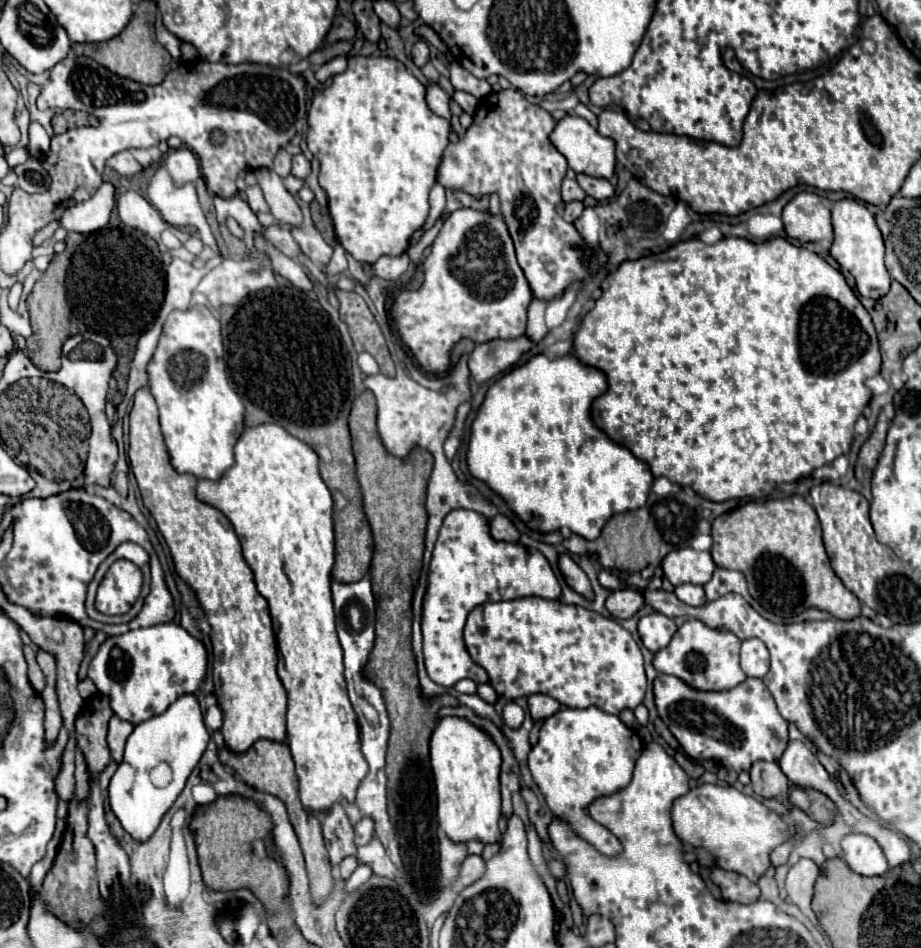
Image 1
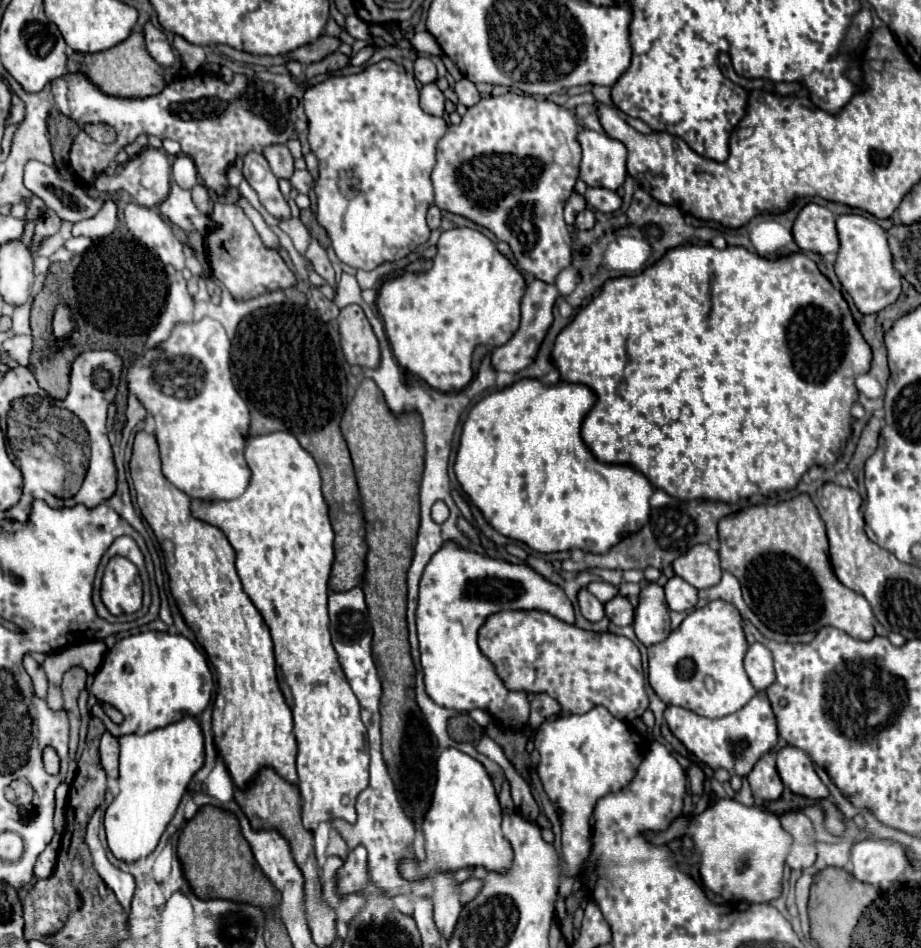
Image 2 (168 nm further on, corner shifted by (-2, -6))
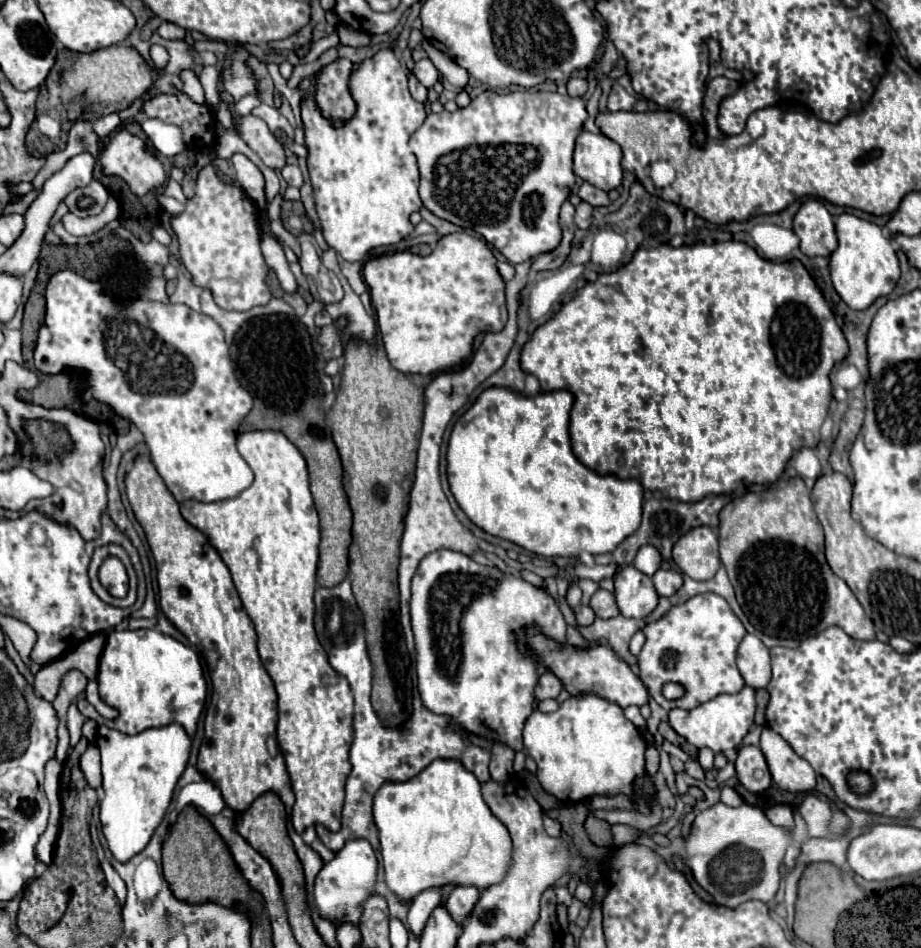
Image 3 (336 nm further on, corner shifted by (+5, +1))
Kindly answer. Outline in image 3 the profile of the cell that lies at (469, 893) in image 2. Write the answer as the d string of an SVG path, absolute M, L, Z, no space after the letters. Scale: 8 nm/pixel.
M453 887L447 903L445 903L445 909L449 911L449 915L459 923L463 925L467 921L467 917L471 915L475 903L479 899L479 891L473 889L473 887Z

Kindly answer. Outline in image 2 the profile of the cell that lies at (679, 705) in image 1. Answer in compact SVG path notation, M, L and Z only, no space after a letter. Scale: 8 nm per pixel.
M758 692L744 708L740 708L734 714L722 716L722 718L706 718L700 716L688 708L680 706L668 706L664 710L664 718L672 730L672 734L706 766L712 770L724 768L730 774L748 776L748 772L754 768L754 764L768 754L778 744L778 726L776 716L772 712L770 700L766 692Z

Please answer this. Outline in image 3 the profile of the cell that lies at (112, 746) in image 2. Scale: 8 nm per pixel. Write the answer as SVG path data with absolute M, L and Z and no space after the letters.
M89 745L87 751L79 759L79 767L85 775L85 781L91 789L97 789L101 785L101 755L95 745Z

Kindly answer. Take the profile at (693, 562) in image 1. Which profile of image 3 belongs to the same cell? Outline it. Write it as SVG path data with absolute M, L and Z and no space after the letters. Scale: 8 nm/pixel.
M707 525L689 529L673 545L673 561L685 575L693 579L713 577L721 567L717 533Z

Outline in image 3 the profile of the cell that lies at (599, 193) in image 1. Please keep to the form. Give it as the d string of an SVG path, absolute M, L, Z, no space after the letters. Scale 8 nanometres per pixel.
M583 183L579 187L579 197L583 201L587 201L589 205L593 205L593 207L601 207L601 205L609 205L611 203L605 191L601 191L601 189L597 189L597 187L589 185L589 183Z

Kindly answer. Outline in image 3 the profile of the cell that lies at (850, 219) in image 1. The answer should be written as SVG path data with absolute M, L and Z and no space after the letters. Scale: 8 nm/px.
M843 213L835 219L839 247L831 255L831 283L837 295L851 307L851 309L867 309L877 297L889 295L899 277L899 259L891 245L891 239L885 239L881 229L865 219L859 219L851 213Z

